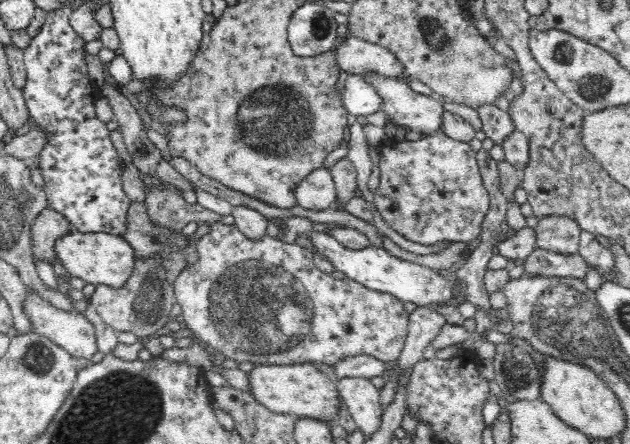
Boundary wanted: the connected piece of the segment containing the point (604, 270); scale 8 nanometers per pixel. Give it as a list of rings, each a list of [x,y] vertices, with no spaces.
[[[583,230],[580,236],[578,252],[588,261],[590,272],[584,280],[593,291],[604,281],[610,281],[611,268],[614,264],[614,256],[610,248],[605,248],[598,243],[594,233]]]

